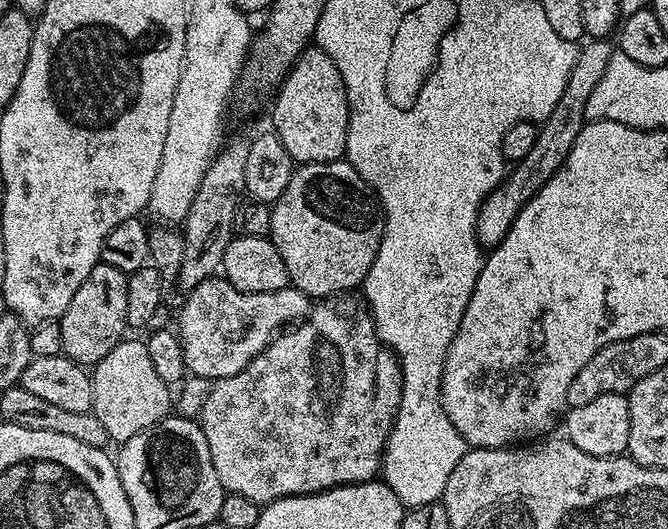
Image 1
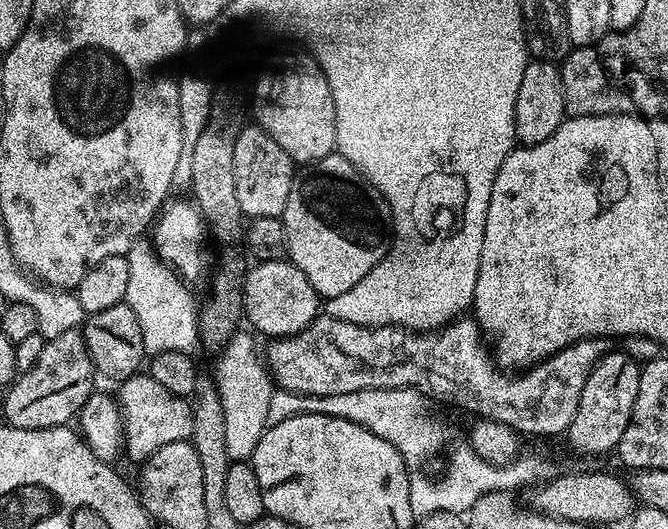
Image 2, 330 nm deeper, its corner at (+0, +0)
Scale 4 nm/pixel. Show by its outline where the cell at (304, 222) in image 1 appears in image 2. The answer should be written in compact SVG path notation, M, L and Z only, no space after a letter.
M333 154L305 164L292 177L283 217L287 259L310 278L325 301L346 294L392 249L392 208L345 156Z

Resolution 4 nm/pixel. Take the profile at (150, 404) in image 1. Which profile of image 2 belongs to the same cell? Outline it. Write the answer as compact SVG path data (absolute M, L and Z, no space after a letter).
M137 374L119 385L118 403L120 417L124 423L124 448L126 456L137 462L143 462L154 454L154 450L162 450L162 446L170 446L170 442L191 441L194 418L192 404L178 394L170 394L159 382L147 374Z

